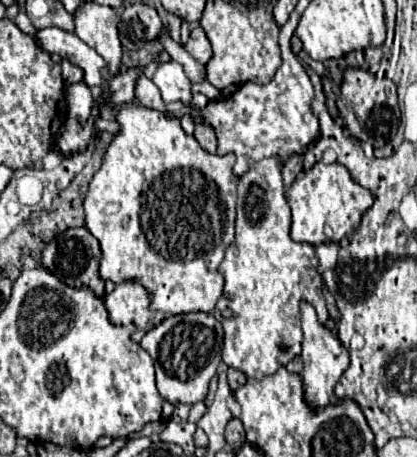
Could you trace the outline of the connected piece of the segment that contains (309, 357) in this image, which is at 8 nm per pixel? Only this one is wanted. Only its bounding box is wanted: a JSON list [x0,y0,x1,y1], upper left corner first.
[301,301,349,409]

